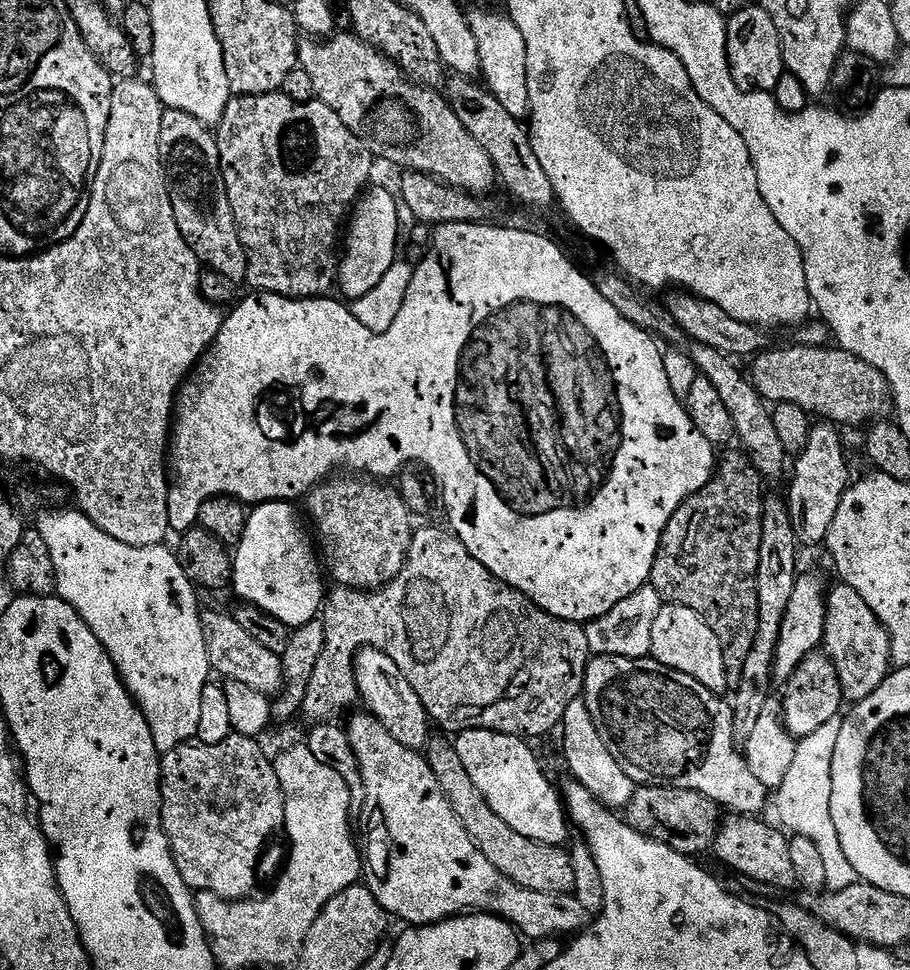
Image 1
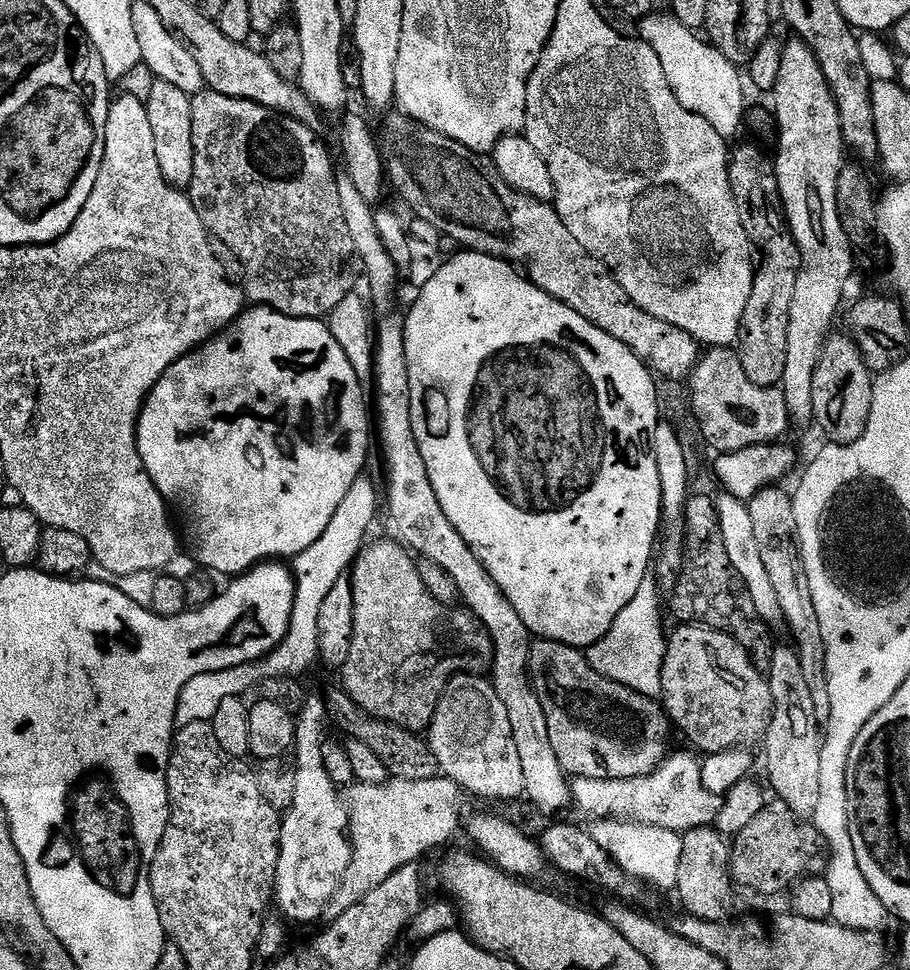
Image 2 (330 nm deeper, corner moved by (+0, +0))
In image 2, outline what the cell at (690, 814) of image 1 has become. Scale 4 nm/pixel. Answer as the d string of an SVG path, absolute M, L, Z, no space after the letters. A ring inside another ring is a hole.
M776 798L760 811L734 840L734 880L737 885L761 888L764 892L791 889L825 863L826 841L815 823L801 818L787 802Z

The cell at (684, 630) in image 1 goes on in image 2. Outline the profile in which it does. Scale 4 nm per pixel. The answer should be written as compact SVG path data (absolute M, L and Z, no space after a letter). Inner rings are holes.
M684 622L679 626L681 628L673 636L671 633L667 637L668 649L664 651L664 669L660 671L658 681L659 687L664 687L662 702L673 723L681 728L697 744L695 747L704 754L748 746L752 744L751 740L756 740L759 736L761 739L772 722L772 691L767 675L761 669L760 672L756 669L757 661L753 653L732 633L709 628L703 622Z

